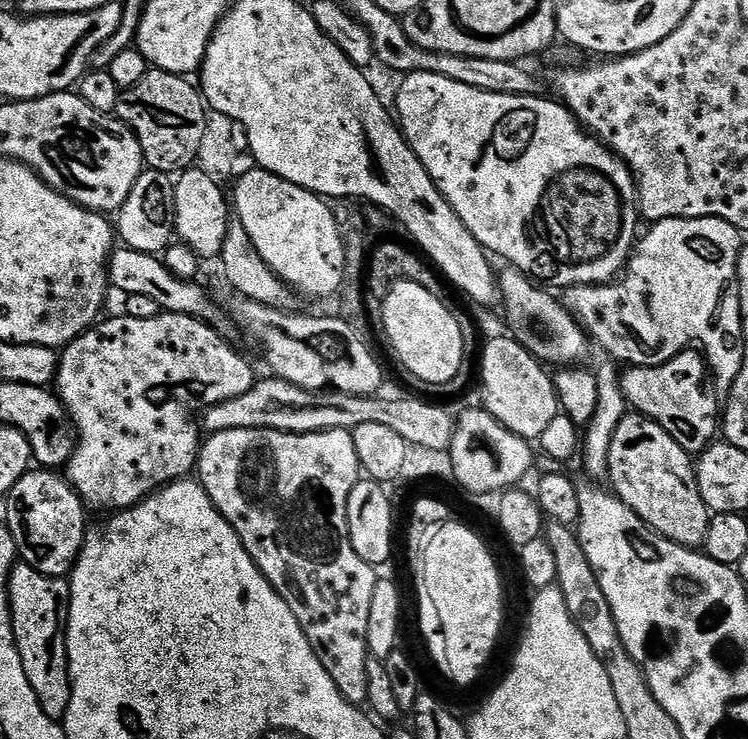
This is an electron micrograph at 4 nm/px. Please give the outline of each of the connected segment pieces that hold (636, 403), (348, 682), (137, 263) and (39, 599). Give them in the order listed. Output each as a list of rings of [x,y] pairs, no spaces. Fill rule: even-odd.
[[[699,351],[680,352],[670,362],[653,368],[628,366],[623,371],[620,388],[625,401],[641,416],[658,422],[689,454],[703,452],[717,439],[722,408],[719,403],[716,405],[717,393],[710,383],[710,369]]]
[[[239,428],[238,430],[222,430],[213,432],[203,441],[198,457],[198,479],[201,486],[210,494],[216,509],[232,524],[240,541],[250,554],[252,561],[258,566],[258,570],[270,582],[275,590],[290,606],[294,618],[304,627],[306,638],[310,646],[318,654],[322,666],[326,666],[326,674],[334,678],[334,686],[352,704],[357,706],[367,705],[368,679],[366,670],[370,653],[368,651],[368,631],[370,630],[370,606],[376,593],[377,569],[368,564],[362,558],[358,558],[358,550],[350,542],[350,530],[348,529],[348,499],[354,490],[354,486],[362,478],[360,459],[354,450],[354,438],[351,431],[346,428],[329,428],[323,432],[280,432],[277,428]]]
[[[126,246],[117,247],[109,257],[109,283],[115,291],[118,289],[127,297],[146,294],[147,297],[154,298],[163,311],[198,317],[213,327],[224,326],[225,313],[222,310],[220,312],[207,294],[198,285],[176,276],[153,253],[134,251]]]
[[[25,562],[12,565],[12,573],[8,576],[8,605],[12,611],[12,629],[18,646],[18,654],[22,658],[22,670],[26,670],[26,678],[30,678],[30,686],[34,686],[34,694],[38,694],[38,702],[42,702],[44,713],[58,721],[63,721],[66,710],[70,706],[72,693],[68,651],[66,650],[68,607],[71,597],[72,585],[67,579],[47,576]]]

